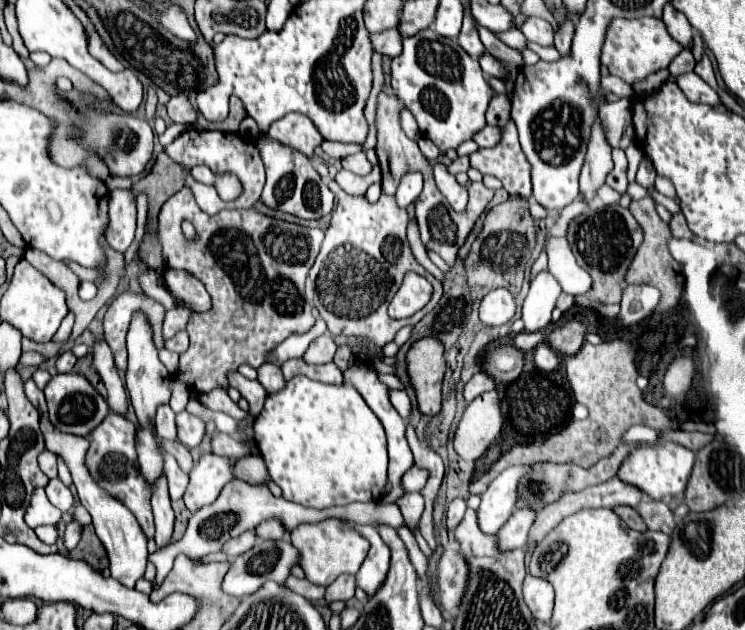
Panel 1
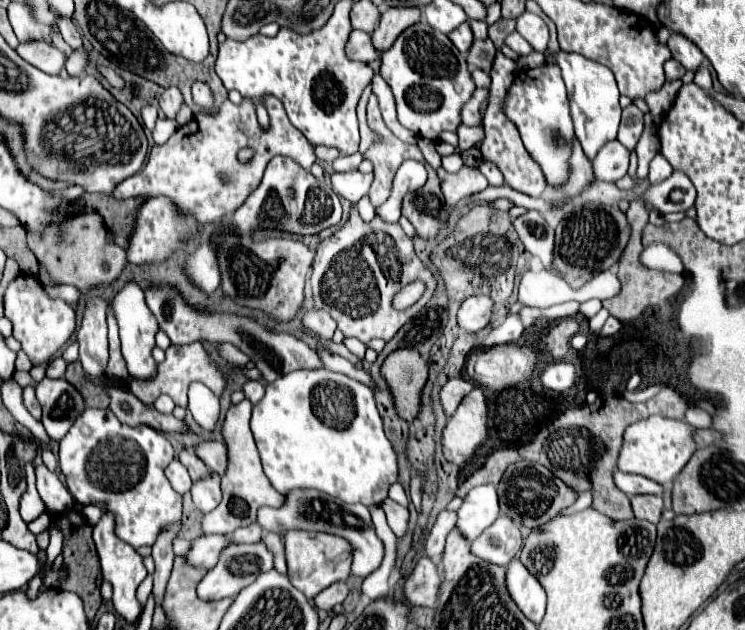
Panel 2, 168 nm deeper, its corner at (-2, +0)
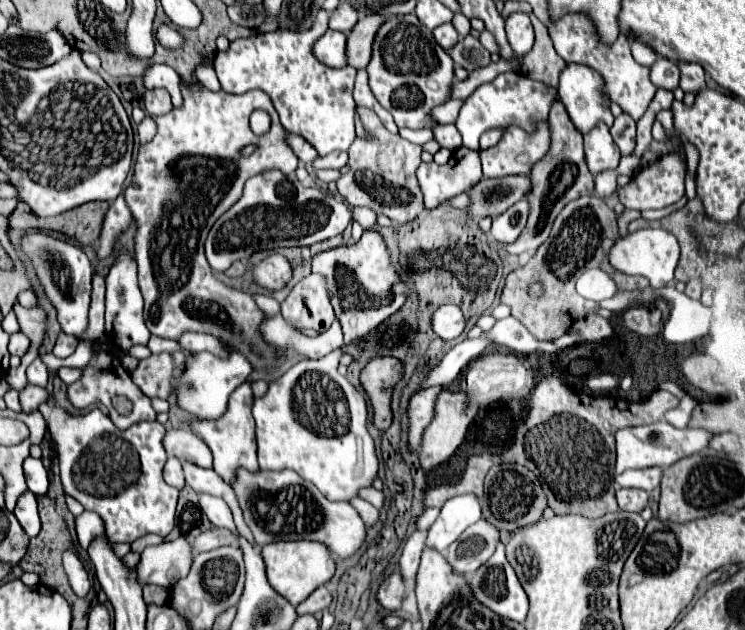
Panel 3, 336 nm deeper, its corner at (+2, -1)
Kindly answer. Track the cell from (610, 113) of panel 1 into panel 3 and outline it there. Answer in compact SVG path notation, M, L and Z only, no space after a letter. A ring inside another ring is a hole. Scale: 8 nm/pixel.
M620 113L610 127L612 139L616 141L622 155L632 155L636 145L636 121L628 113Z

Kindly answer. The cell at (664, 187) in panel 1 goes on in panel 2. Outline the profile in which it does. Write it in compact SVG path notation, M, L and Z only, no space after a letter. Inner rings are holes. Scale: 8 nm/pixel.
M656 154L654 160L650 162L650 174L648 174L650 184L658 184L658 182L662 182L662 180L666 180L670 174L672 174L672 166L670 166L670 162L666 162L662 154Z

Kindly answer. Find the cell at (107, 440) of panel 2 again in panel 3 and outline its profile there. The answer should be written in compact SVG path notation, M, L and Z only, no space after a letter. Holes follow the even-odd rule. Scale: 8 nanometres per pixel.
M44 403L38 411L44 415L50 437L56 443L64 491L80 501L84 509L96 511L102 517L106 525L106 539L110 543L134 543L148 533L158 533L166 537L174 529L178 489L166 485L166 481L162 479L162 467L166 463L166 451L162 445L166 429L162 423L142 421L126 431L120 431L100 409L92 409L86 415L72 415L58 405Z

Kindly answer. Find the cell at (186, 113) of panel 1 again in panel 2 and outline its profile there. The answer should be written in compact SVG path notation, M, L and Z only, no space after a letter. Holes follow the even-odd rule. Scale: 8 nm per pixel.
M172 86L172 88L166 88L166 90L164 90L164 94L158 98L160 110L164 112L164 116L166 116L166 118L174 118L174 116L176 116L176 112L180 110L182 102L184 102L184 98L182 98L180 90L178 90L178 88L174 88L174 86Z

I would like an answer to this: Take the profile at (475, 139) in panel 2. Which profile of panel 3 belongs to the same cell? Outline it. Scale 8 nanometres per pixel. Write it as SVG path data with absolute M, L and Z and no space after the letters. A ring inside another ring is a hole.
M438 125L438 127L434 127L434 139L442 147L446 147L450 151L456 151L456 149L462 147L462 135L458 133L458 129L454 125Z

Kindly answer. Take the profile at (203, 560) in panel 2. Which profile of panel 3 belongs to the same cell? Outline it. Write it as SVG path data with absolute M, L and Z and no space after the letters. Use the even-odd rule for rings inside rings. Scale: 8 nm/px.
M184 537L156 547L146 547L146 551L142 551L142 561L138 563L140 581L172 587L178 579L190 573L192 559L192 545Z

